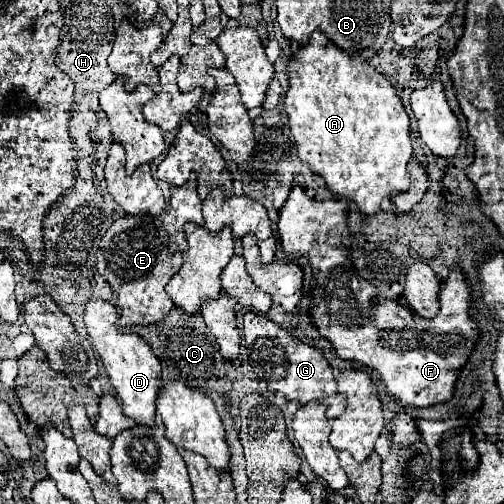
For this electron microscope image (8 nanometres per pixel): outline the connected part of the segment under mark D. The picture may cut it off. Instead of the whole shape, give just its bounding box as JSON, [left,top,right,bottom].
[86,299,162,425]

